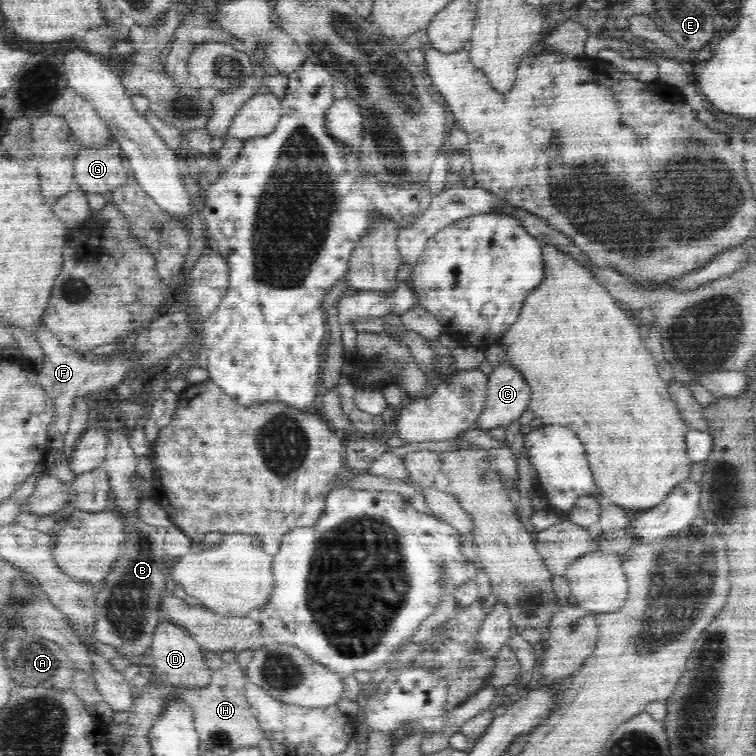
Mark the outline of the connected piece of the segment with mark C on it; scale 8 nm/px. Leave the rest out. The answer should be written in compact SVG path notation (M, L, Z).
M506 361L489 374L484 411L476 420L475 427L488 432L496 426L508 426L529 409L530 400L529 383Z

